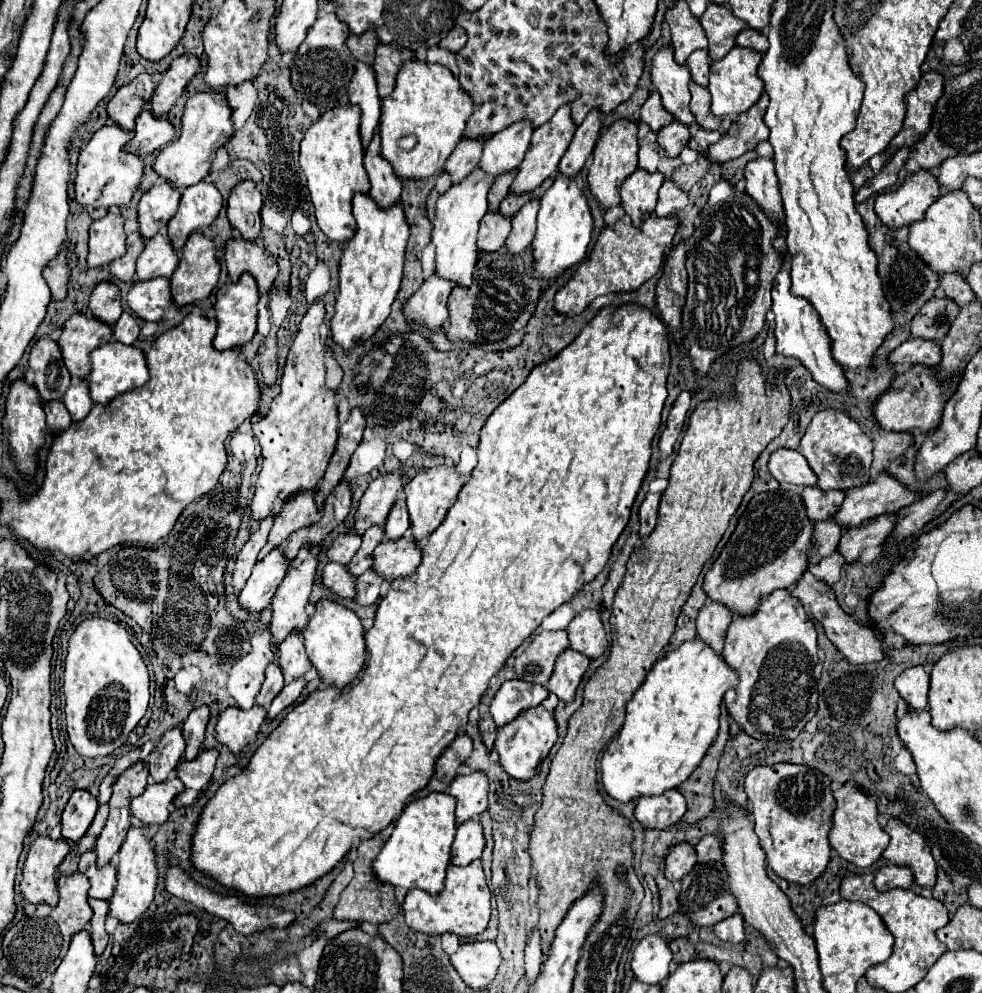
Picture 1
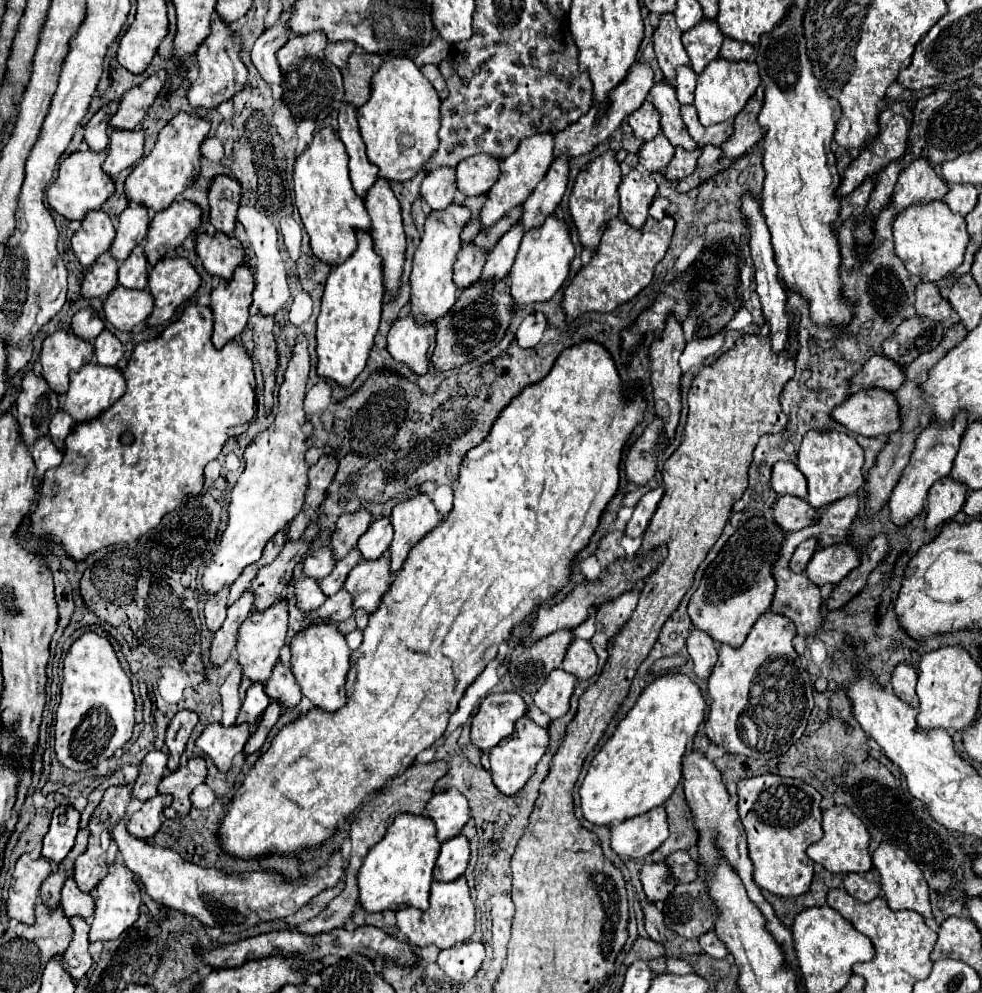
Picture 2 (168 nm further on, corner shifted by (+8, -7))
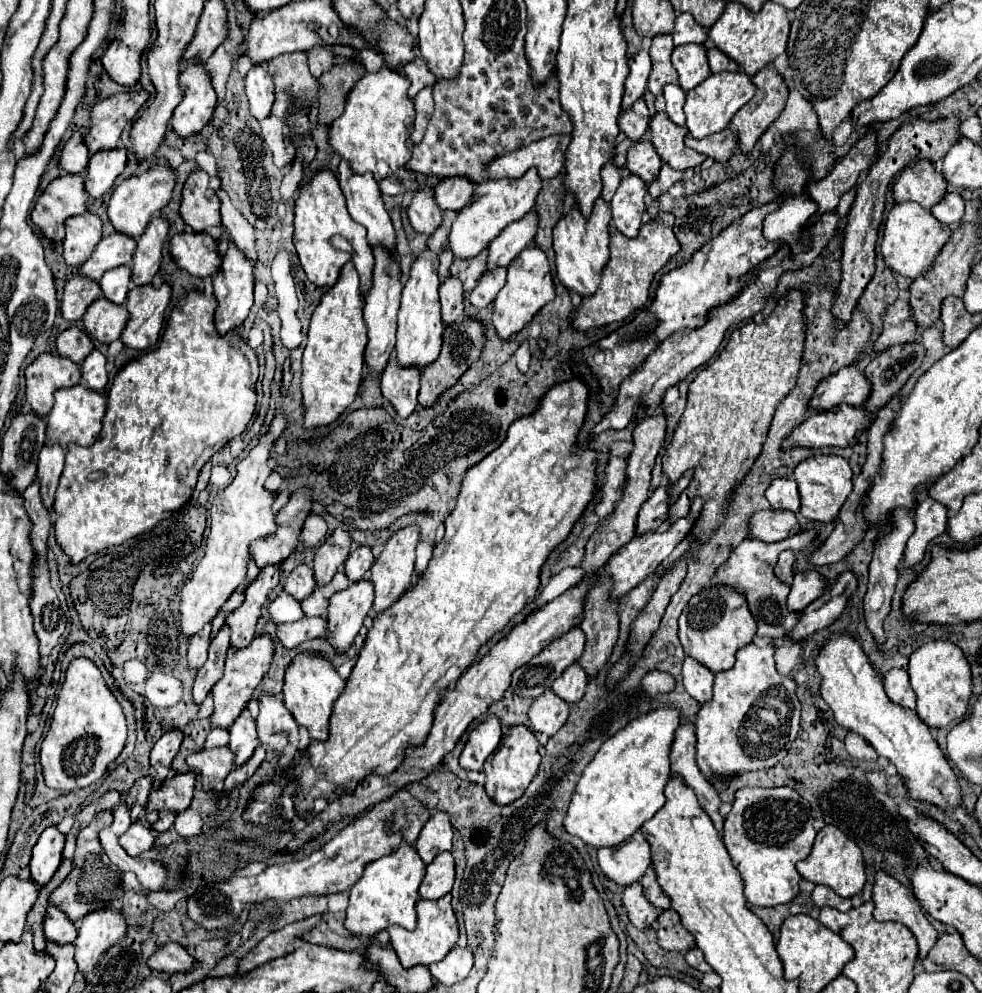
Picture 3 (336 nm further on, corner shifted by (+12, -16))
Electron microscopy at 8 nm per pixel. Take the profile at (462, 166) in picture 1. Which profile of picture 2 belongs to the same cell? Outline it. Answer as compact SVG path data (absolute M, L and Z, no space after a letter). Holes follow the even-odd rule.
M440 167L430 171L420 185L420 197L428 203L432 211L446 209L452 203L454 193L456 193L456 181L452 167Z

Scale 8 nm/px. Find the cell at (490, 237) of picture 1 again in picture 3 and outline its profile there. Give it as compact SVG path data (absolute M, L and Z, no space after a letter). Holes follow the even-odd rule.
M448 276L440 286L440 304L444 324L454 324L464 314L464 284L456 276Z

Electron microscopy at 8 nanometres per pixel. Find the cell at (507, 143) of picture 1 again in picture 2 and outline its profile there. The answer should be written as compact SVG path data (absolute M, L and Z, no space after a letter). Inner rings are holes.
M474 155L456 165L456 187L466 197L484 195L500 175L500 161L490 155Z

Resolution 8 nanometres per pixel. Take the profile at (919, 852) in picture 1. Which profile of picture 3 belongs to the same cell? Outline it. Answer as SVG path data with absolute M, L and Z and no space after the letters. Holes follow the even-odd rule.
M876 872L876 884L872 890L872 900L876 904L874 918L878 922L894 920L906 924L912 934L918 940L920 954L918 962L926 958L928 950L936 944L938 932L928 922L918 898L910 888L900 884L894 876L888 876L886 872Z

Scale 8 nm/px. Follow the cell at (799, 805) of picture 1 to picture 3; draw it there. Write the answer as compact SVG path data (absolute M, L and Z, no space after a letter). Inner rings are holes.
M740 788L736 792L736 800L732 804L730 816L726 816L724 824L724 844L728 854L742 876L744 896L752 906L778 906L792 902L800 892L802 876L796 870L796 862L804 860L816 838L814 818L810 816L810 804L804 800L794 788Z

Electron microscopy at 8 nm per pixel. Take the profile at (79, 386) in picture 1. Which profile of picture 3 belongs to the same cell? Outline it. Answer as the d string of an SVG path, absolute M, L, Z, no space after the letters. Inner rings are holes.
M48 442L42 452L40 452L40 462L38 462L38 478L42 484L42 500L48 510L52 510L54 502L54 492L58 488L58 480L64 470L64 448L58 442Z

